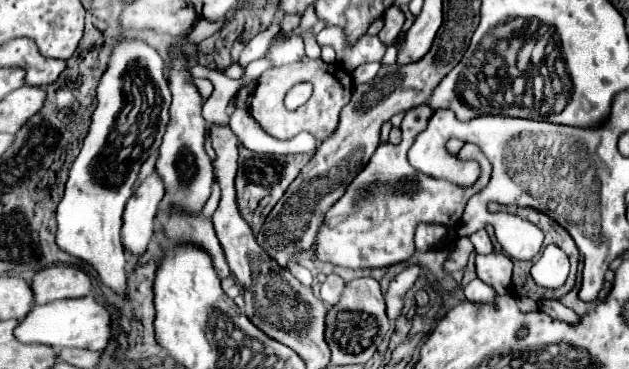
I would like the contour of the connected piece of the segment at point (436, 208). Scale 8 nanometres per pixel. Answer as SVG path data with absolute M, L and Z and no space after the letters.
M426 105L406 111L404 121L400 125L402 143L400 145L382 143L376 149L370 163L350 183L346 195L326 213L324 225L318 231L316 239L318 259L350 269L388 267L412 257L414 229L418 223L438 223L446 227L454 227L458 223L468 199L488 183L490 161L482 155L482 151L478 151L478 147L474 147L472 143L464 143L456 157L476 159L480 163L480 177L470 187L452 185L450 181L418 173L414 167L410 167L406 153L430 117L432 109Z

